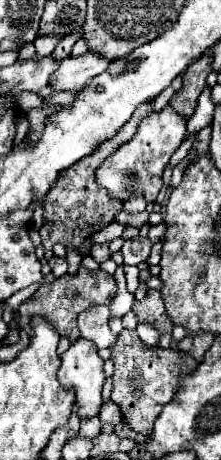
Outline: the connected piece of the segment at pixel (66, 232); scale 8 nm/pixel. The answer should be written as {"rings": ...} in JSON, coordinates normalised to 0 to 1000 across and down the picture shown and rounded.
{"rings":[[[647,224],[647,233],[629,233],[629,241],[611,241],[611,250],[593,250],[593,259],[575,263],[575,276],[548,276],[520,289],[520,302],[484,302],[484,311],[448,315],[448,328],[430,328],[430,337],[403,337],[394,346],[330,354],[321,363],[303,363],[303,372],[285,372],[285,380],[267,380],[267,398],[249,398],[249,407],[231,407],[231,415],[204,428],[204,454],[195,454],[195,493],[176,498],[186,520],[195,520],[195,541],[204,541],[204,563],[240,559],[240,533],[249,528],[330,528],[348,537],[348,546],[367,541],[376,520],[412,515],[421,507],[457,502],[466,493],[484,493],[502,480],[520,480],[529,463],[548,459],[548,437],[502,428],[484,411],[439,402],[439,385],[430,372],[457,363],[457,354],[557,311],[575,311],[611,285],[620,272],[638,267],[647,254],[665,254],[683,246],[683,224]]]}

